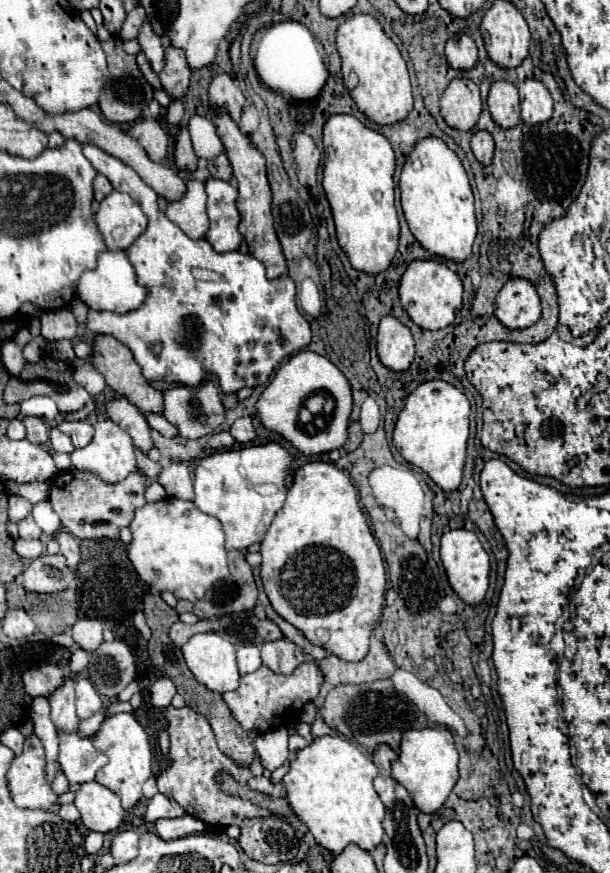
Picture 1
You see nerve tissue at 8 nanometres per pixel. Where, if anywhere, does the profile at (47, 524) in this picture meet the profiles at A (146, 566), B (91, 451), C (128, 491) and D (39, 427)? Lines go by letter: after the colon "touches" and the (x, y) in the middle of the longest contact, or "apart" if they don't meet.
A: apart
B: apart
C: touches (54, 511)
D: apart

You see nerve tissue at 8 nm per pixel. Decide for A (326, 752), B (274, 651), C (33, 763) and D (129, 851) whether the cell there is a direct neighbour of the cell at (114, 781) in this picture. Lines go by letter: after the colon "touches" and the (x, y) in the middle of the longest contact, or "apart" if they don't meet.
A: apart
B: apart
C: apart
D: apart

